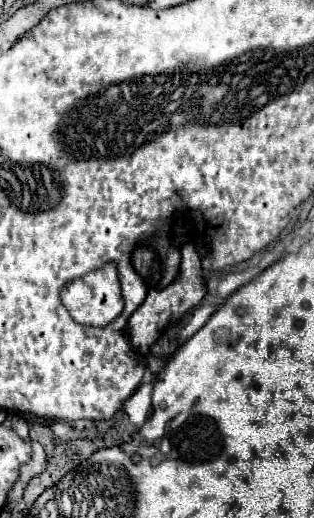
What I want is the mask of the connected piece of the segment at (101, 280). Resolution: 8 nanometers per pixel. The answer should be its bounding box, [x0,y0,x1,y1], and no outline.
[62,263,124,327]

